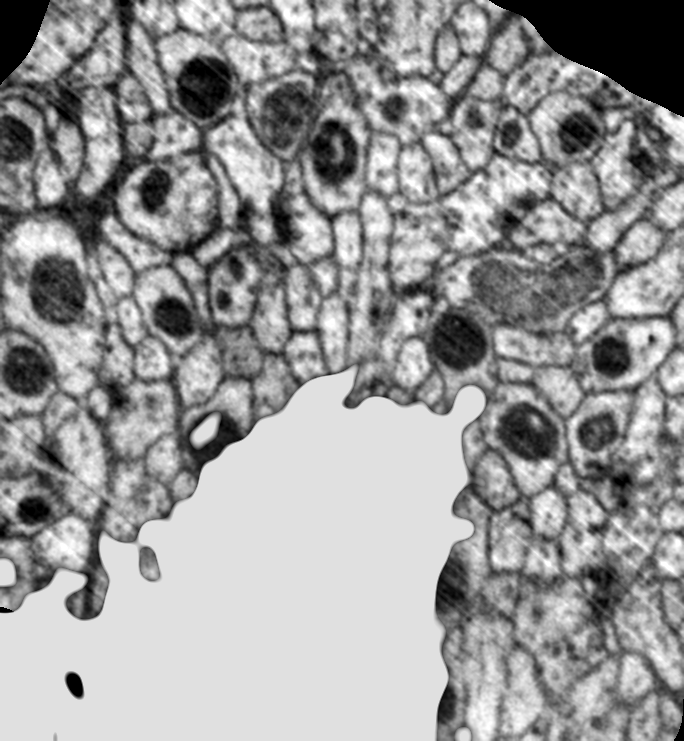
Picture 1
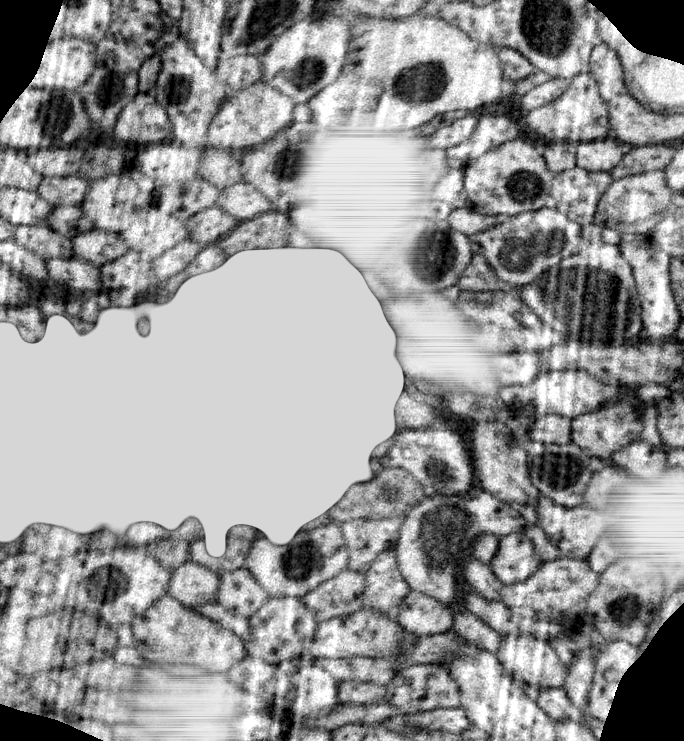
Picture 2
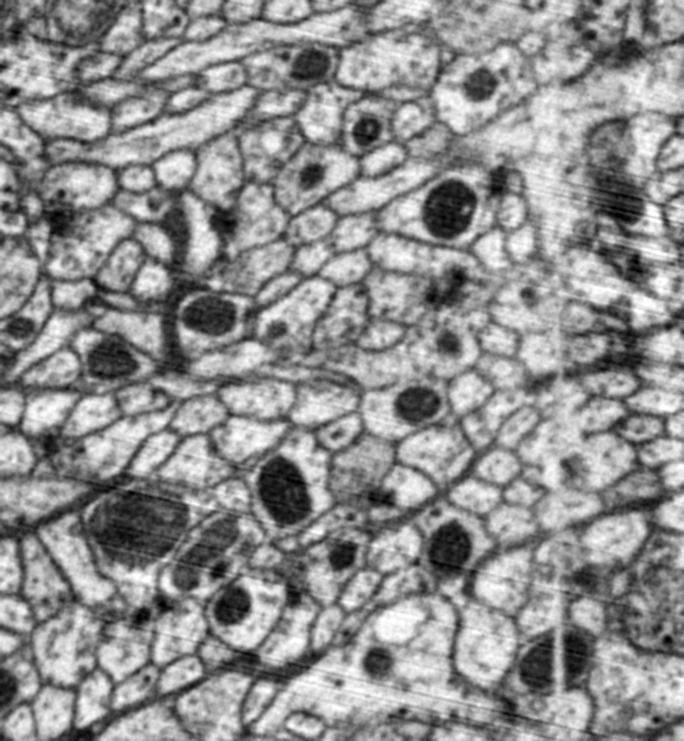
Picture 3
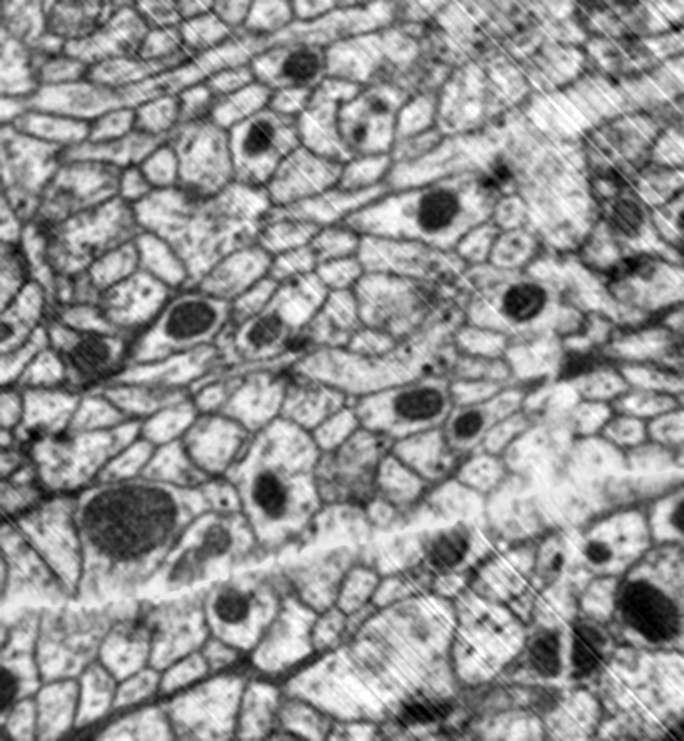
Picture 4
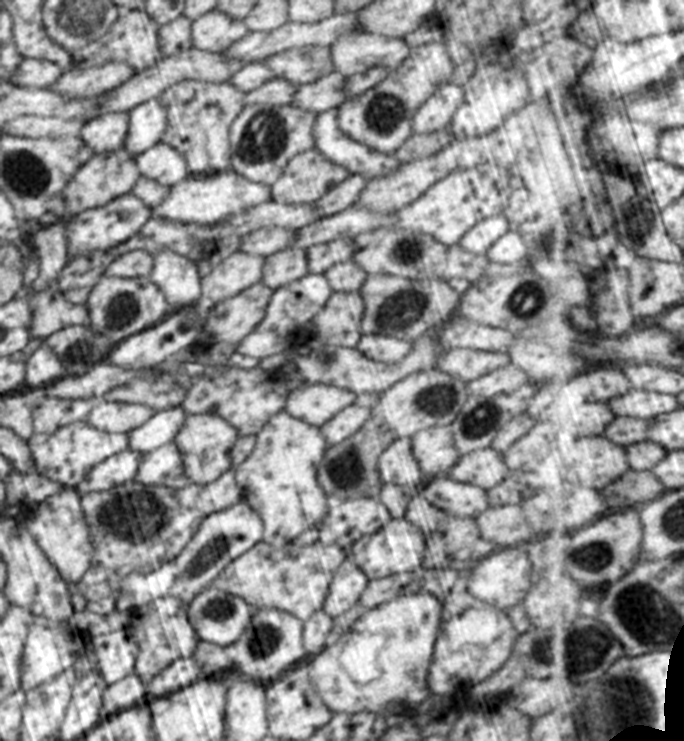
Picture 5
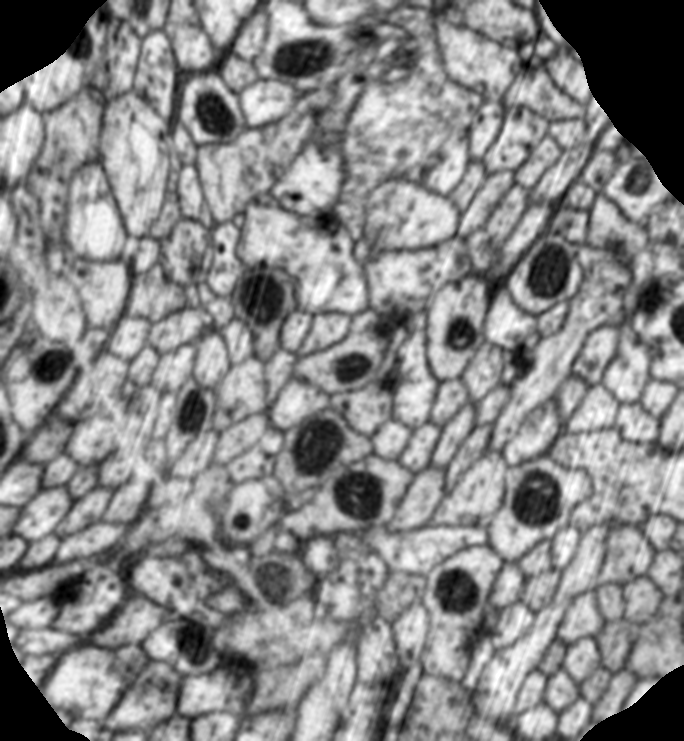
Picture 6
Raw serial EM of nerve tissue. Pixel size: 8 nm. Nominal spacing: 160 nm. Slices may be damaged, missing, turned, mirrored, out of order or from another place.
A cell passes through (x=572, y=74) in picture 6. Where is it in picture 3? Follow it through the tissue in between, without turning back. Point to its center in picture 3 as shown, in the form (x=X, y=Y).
(x=13, y=455)

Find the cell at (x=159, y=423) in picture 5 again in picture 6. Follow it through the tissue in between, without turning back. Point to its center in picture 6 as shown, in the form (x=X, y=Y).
(x=474, y=177)

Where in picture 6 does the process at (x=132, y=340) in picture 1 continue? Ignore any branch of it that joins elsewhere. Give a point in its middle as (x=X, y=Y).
(x=192, y=202)

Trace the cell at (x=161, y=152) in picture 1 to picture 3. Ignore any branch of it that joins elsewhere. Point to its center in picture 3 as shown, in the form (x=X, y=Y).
(x=182, y=626)

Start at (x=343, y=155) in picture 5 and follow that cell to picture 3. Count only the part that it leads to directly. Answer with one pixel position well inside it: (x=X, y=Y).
(x=321, y=120)

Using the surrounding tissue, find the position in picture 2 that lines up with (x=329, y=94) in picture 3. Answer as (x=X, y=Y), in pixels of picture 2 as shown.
(x=258, y=639)

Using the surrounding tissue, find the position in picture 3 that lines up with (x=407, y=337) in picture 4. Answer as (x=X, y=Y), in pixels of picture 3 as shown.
(x=414, y=336)

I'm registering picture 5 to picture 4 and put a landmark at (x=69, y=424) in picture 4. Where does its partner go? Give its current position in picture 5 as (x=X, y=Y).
(x=76, y=423)

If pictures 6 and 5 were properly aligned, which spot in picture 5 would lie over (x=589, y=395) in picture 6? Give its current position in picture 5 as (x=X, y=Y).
(x=155, y=185)

